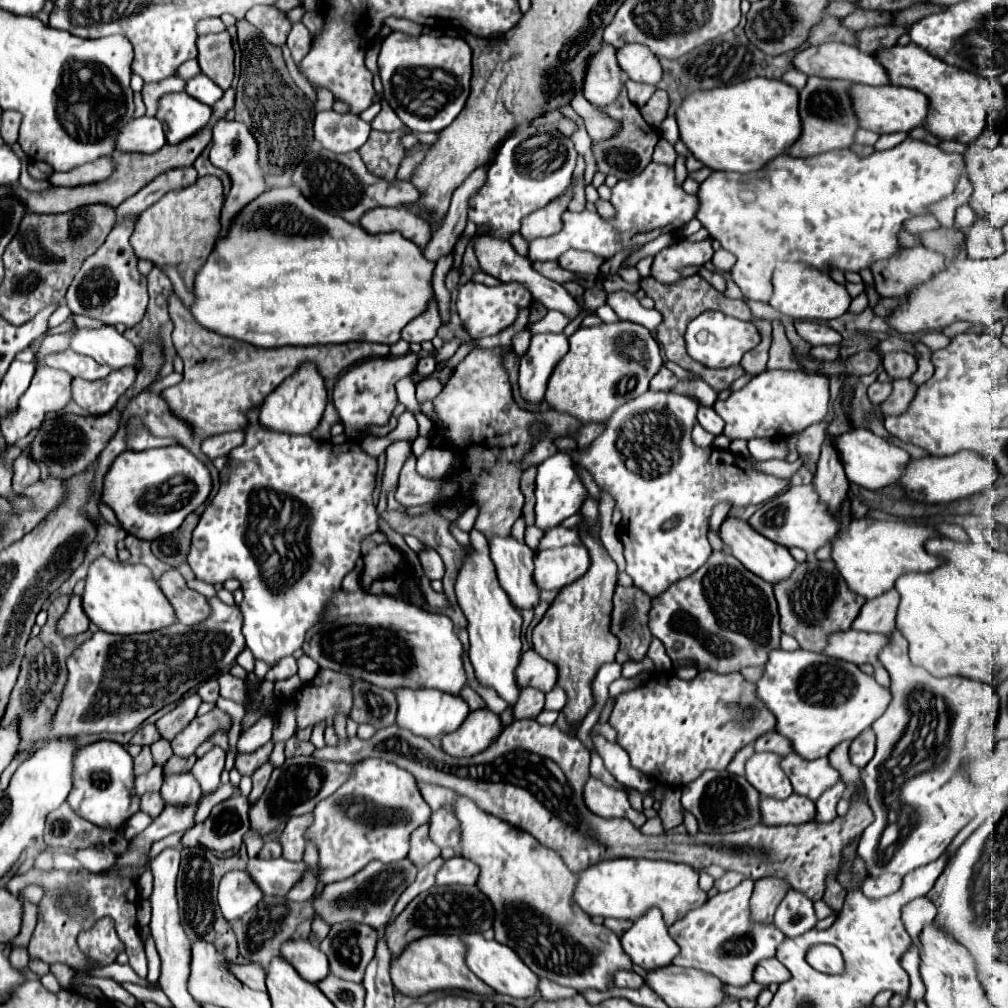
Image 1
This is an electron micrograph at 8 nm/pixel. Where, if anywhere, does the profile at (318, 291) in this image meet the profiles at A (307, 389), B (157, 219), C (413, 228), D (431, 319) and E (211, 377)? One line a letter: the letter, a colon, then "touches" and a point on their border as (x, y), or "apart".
A: apart
B: touches (201, 267)
C: touches (389, 232)
D: touches (414, 317)
E: touches (281, 346)

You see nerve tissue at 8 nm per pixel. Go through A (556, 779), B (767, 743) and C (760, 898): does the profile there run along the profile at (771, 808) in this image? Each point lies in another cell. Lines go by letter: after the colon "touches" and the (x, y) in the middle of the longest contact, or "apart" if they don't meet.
A: touches (784, 824)
B: apart
C: apart

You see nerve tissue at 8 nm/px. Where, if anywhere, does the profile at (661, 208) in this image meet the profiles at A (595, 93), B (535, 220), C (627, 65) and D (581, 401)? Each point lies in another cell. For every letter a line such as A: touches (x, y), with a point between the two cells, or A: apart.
A: apart
B: touches (551, 234)
C: apart
D: apart

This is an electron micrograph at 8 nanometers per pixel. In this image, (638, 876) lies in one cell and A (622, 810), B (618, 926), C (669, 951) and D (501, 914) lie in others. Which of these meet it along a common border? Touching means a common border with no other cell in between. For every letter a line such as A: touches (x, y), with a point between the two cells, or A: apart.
A: apart
B: touches (619, 918)
C: touches (661, 913)
D: touches (576, 902)

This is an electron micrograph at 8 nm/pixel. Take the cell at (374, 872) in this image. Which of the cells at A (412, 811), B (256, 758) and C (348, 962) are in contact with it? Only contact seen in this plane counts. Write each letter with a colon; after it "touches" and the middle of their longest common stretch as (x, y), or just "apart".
A: touches (365, 866)
B: apart
C: touches (357, 922)

